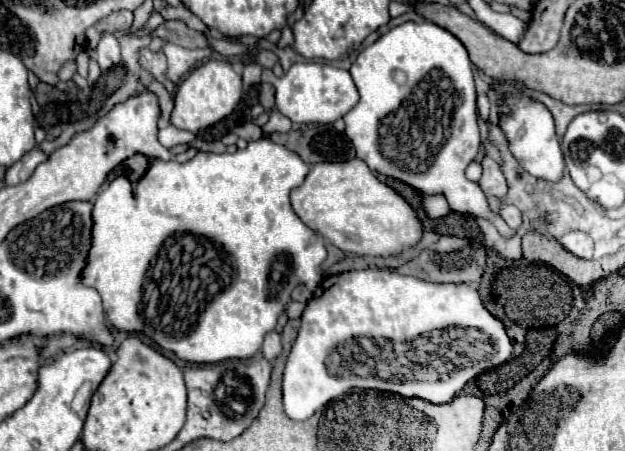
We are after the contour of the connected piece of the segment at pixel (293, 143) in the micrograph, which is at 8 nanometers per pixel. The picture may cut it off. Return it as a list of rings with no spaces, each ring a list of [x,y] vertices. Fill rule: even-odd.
[[[331,124],[303,130],[291,130],[287,134],[271,134],[271,140],[283,144],[287,150],[301,156],[305,164],[317,162],[347,162],[355,158],[355,150],[345,134],[337,132]]]

